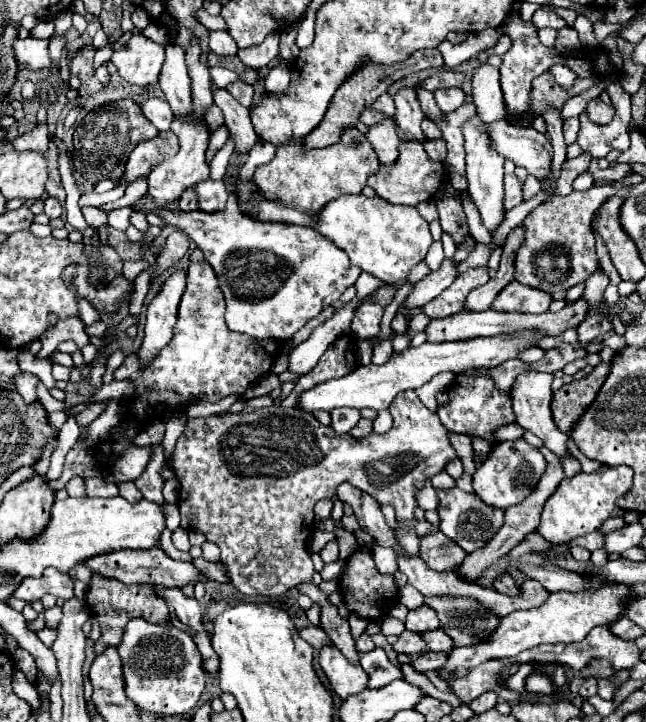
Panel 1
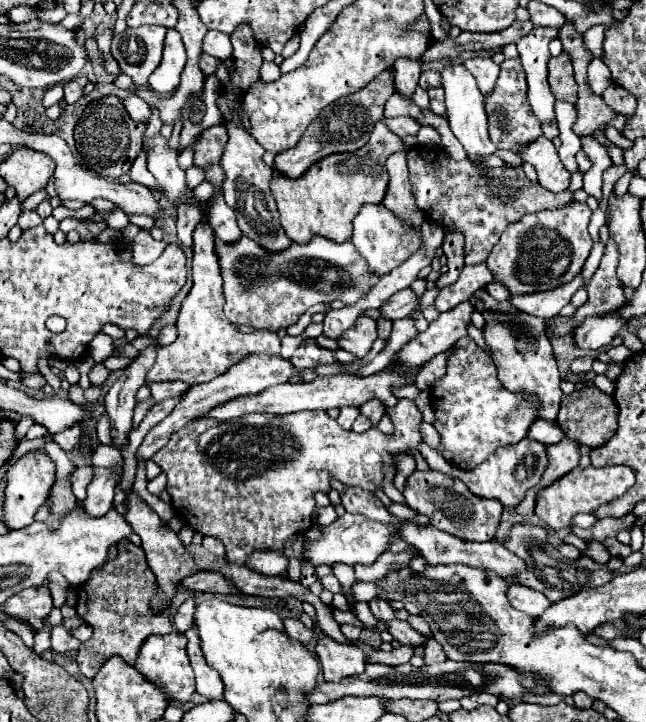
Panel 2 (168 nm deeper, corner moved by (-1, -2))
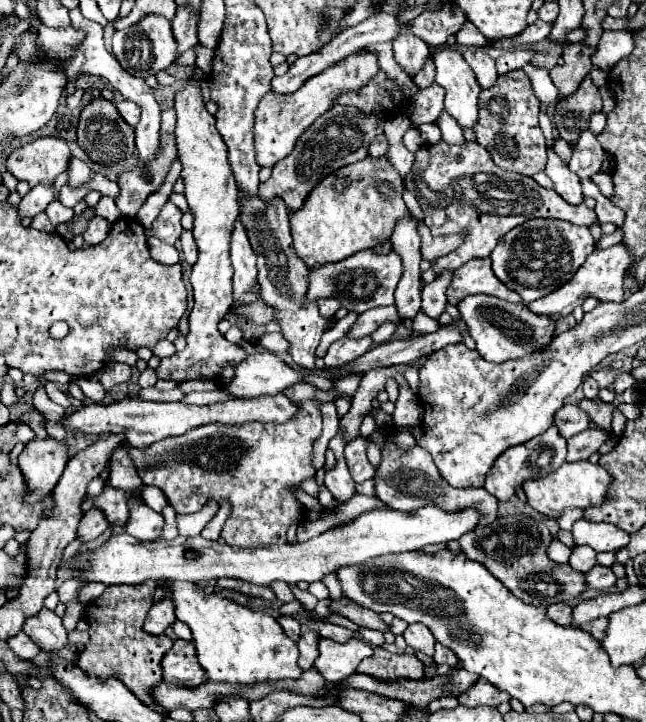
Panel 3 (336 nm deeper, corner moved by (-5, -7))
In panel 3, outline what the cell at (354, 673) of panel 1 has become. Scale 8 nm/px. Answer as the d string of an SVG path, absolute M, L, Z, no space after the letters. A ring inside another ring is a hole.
M352 637L346 643L336 643L332 639L320 639L318 649L320 649L320 655L314 667L330 683L344 681L356 671L362 659L372 655L372 645L360 637Z

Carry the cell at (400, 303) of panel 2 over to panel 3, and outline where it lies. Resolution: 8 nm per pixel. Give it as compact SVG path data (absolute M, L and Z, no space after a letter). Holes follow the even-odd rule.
M390 305L390 307L376 307L372 311L360 313L358 321L350 327L348 337L352 337L352 339L366 337L366 335L370 335L372 331L376 331L386 321L398 323L398 315L396 315L396 307L394 305Z

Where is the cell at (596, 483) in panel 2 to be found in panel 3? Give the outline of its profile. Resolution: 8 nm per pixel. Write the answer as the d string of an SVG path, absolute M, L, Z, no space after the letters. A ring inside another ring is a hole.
M566 461L564 465L558 467L558 471L552 471L552 475L524 481L522 489L524 489L524 493L528 497L528 505L532 509L536 509L538 513L542 513L546 517L556 519L568 507L586 509L586 507L604 503L604 495L606 495L610 481L612 481L612 477L600 465L592 465L590 461L576 461L576 463Z

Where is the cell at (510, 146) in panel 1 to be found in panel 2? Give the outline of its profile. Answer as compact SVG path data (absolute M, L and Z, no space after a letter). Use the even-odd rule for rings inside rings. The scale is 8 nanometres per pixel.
M540 136L528 144L522 144L518 146L516 154L522 158L522 162L528 162L536 168L542 188L552 192L564 192L568 188L570 172L560 162L554 144L548 138Z

